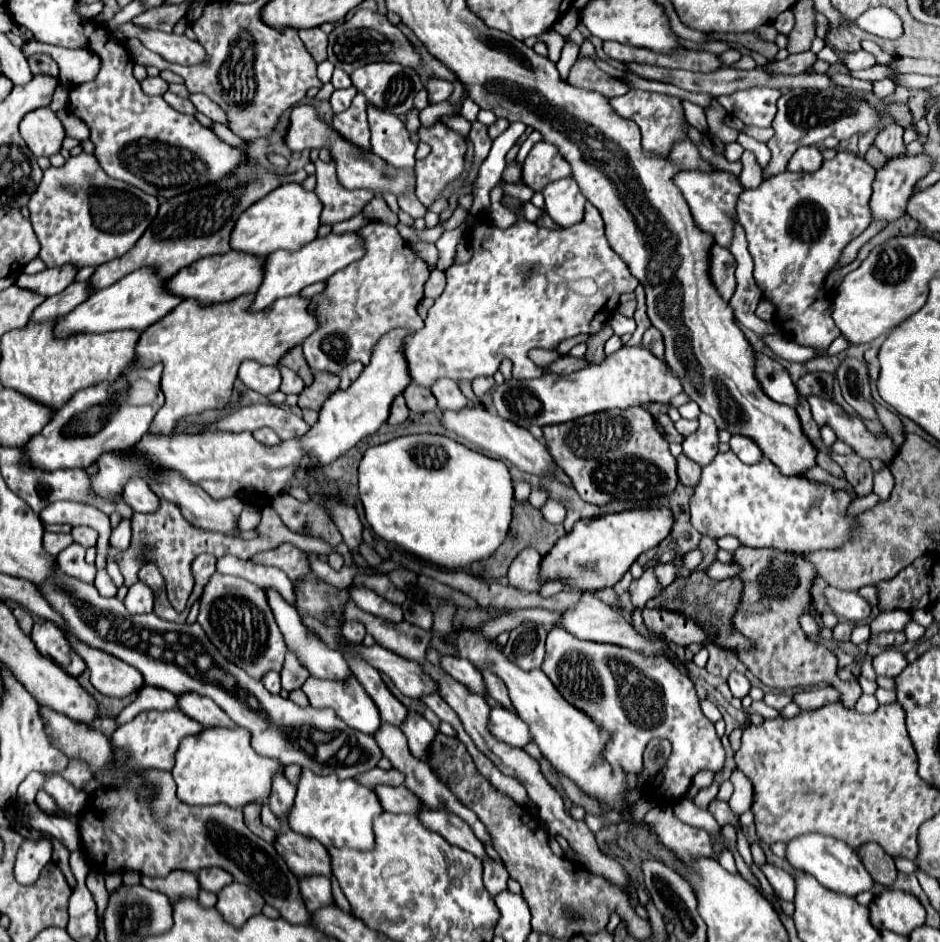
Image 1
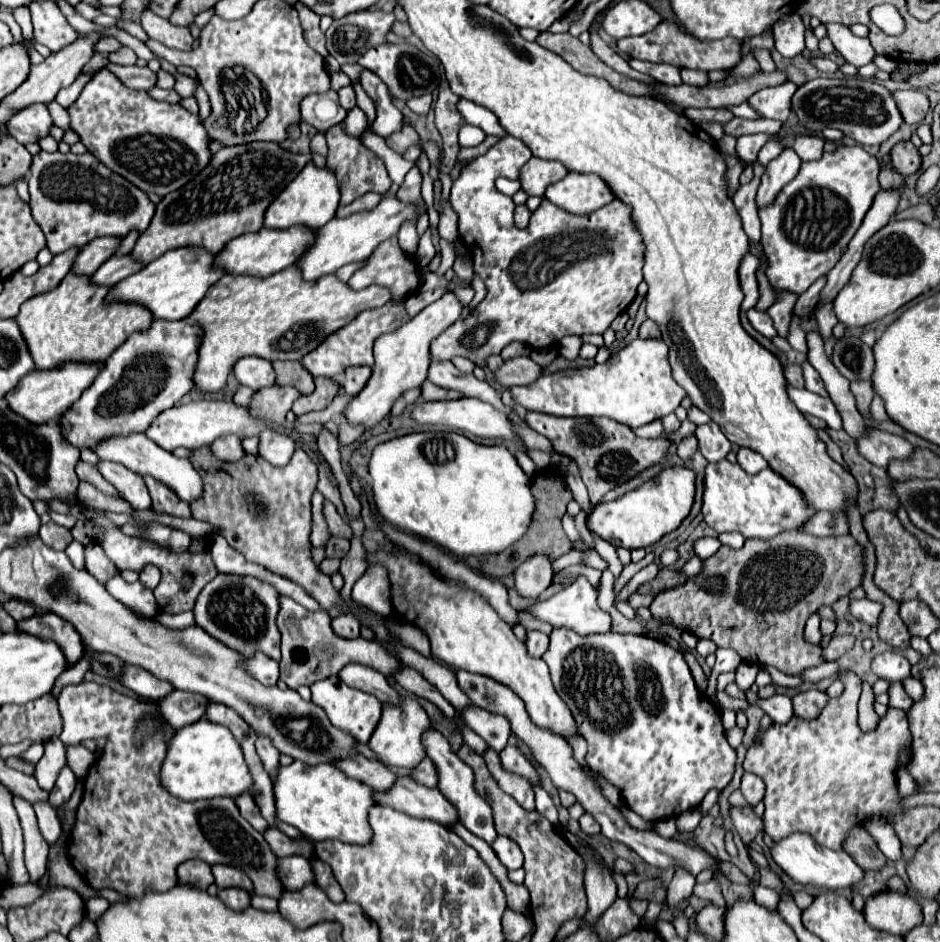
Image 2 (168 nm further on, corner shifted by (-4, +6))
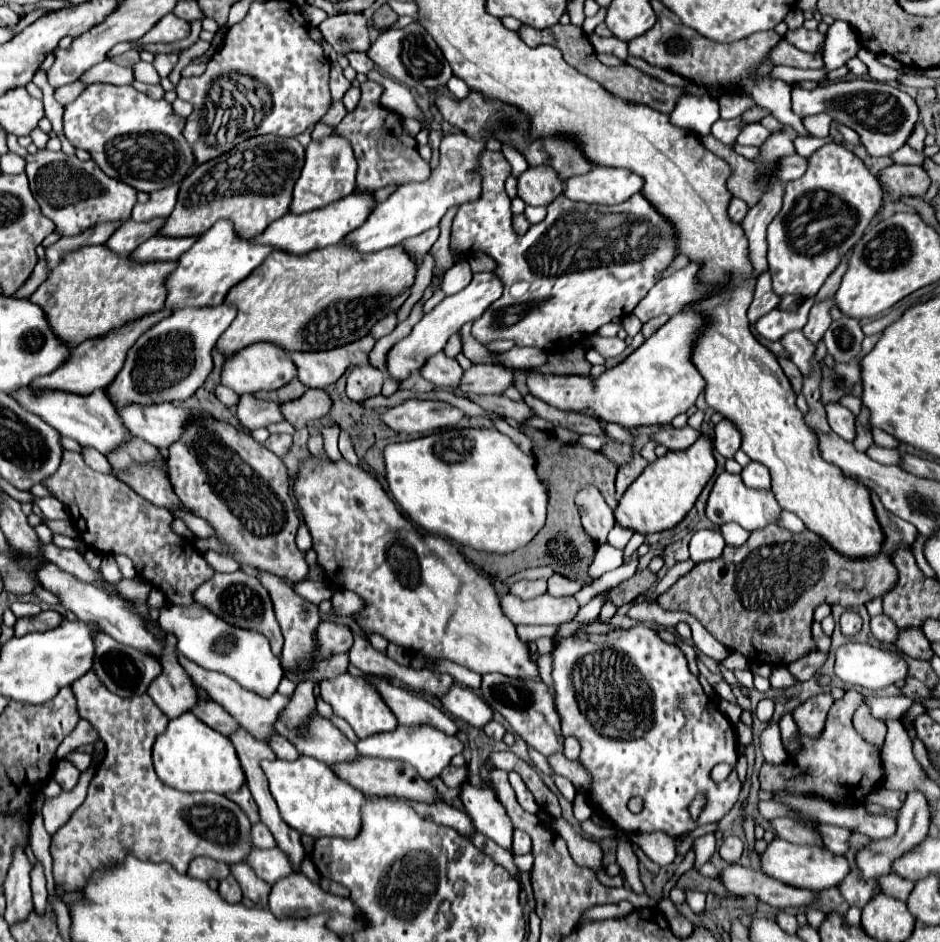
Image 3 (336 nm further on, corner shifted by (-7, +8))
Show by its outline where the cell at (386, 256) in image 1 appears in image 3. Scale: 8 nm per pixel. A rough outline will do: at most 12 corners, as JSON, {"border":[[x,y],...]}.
{"border":[[375,341],[331,351],[291,353],[309,389],[333,385],[347,369],[367,365]]}

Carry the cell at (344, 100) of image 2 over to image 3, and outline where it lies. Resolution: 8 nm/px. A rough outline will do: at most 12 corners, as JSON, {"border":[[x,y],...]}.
{"border":[[357,87],[345,93],[343,105],[347,111],[353,111],[361,99],[361,91]]}

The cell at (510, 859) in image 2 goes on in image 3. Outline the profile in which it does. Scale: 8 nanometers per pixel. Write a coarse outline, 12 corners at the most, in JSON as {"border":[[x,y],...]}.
{"border":[[523,831],[513,835],[513,855],[531,853],[531,839]]}

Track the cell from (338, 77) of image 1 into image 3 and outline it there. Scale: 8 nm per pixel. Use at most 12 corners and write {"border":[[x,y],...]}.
{"border":[[339,65],[331,67],[331,99],[341,101],[351,83]]}

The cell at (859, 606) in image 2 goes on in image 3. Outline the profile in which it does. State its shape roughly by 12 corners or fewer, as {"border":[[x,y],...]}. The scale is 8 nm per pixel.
{"border":[[885,613],[871,619],[879,641],[891,643],[899,635],[897,625]]}

